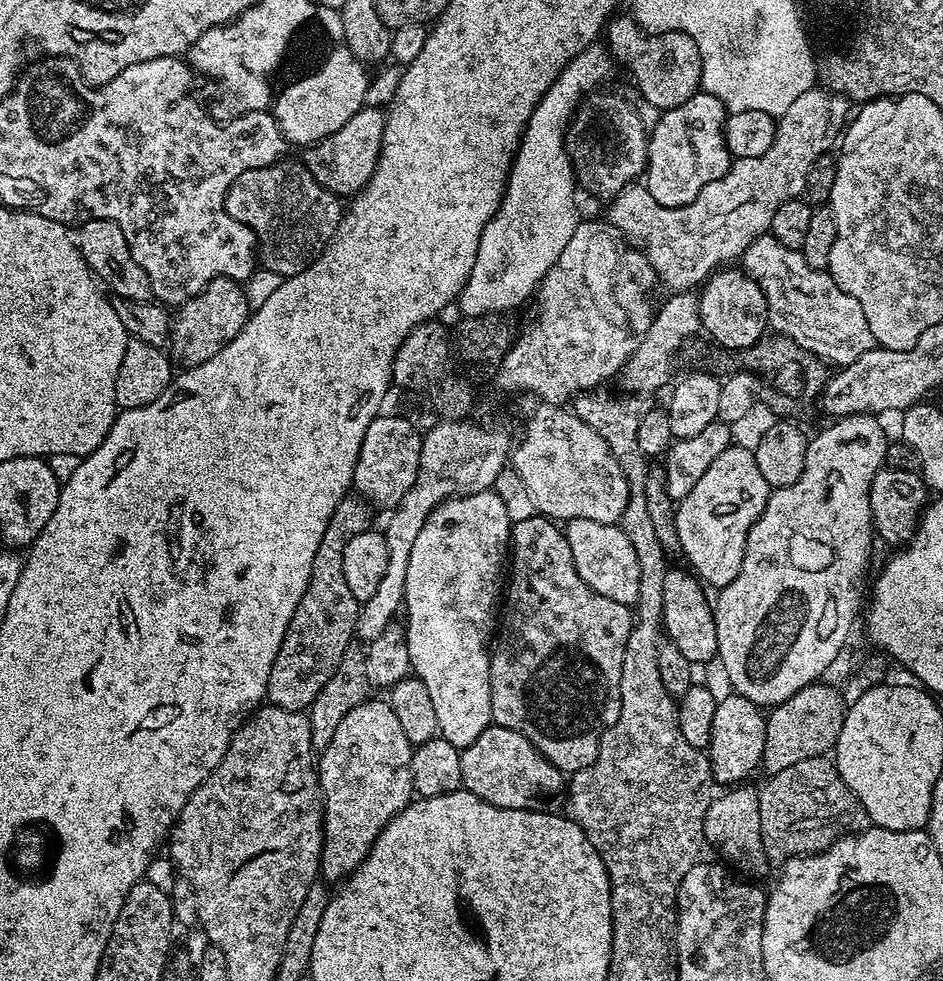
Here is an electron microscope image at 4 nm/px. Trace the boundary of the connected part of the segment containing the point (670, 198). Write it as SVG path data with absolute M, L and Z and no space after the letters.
M701 90L686 98L682 106L663 109L657 116L660 117L657 118L656 125L651 125L650 128L646 186L650 194L654 194L654 202L671 208L686 206L694 202L694 198L698 198L698 194L706 186L710 186L710 182L718 182L718 178L722 178L732 166L734 157L729 154L724 137L724 101L717 93L715 96L712 92Z

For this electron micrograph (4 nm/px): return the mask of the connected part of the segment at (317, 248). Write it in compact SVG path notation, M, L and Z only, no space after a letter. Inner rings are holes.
M291 158L277 160L270 166L251 168L246 174L238 174L238 178L230 186L224 199L226 210L230 218L242 222L252 231L253 237L258 241L258 260L264 264L269 273L274 276L296 276L306 266L310 266L316 256L330 242L334 230L338 230L342 215L342 200L335 192L328 192L310 174L310 170L303 163L296 164Z

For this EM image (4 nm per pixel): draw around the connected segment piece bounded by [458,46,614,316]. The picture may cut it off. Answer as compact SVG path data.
M593 46L578 54L554 78L554 82L542 94L538 106L534 106L534 114L530 114L526 130L522 134L520 144L512 158L512 169L508 172L508 183L504 189L504 197L498 210L486 222L482 230L482 238L478 242L478 254L474 258L474 270L470 270L470 278L458 297L458 308L464 316L485 316L491 312L507 313L507 308L516 308L524 299L531 297L540 285L543 276L557 262L566 242L574 235L575 228L582 221L576 213L576 192L578 185L572 173L572 163L568 152L564 149L564 136L568 133L568 123L580 101L589 92L599 89L600 84L612 72L613 57L607 47Z

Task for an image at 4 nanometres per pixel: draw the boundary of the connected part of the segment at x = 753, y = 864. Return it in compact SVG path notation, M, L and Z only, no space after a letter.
M732 786L708 803L704 819L704 839L707 847L713 848L737 873L748 878L764 876L768 872L770 849L764 843L762 818L760 817L760 794L754 787Z

